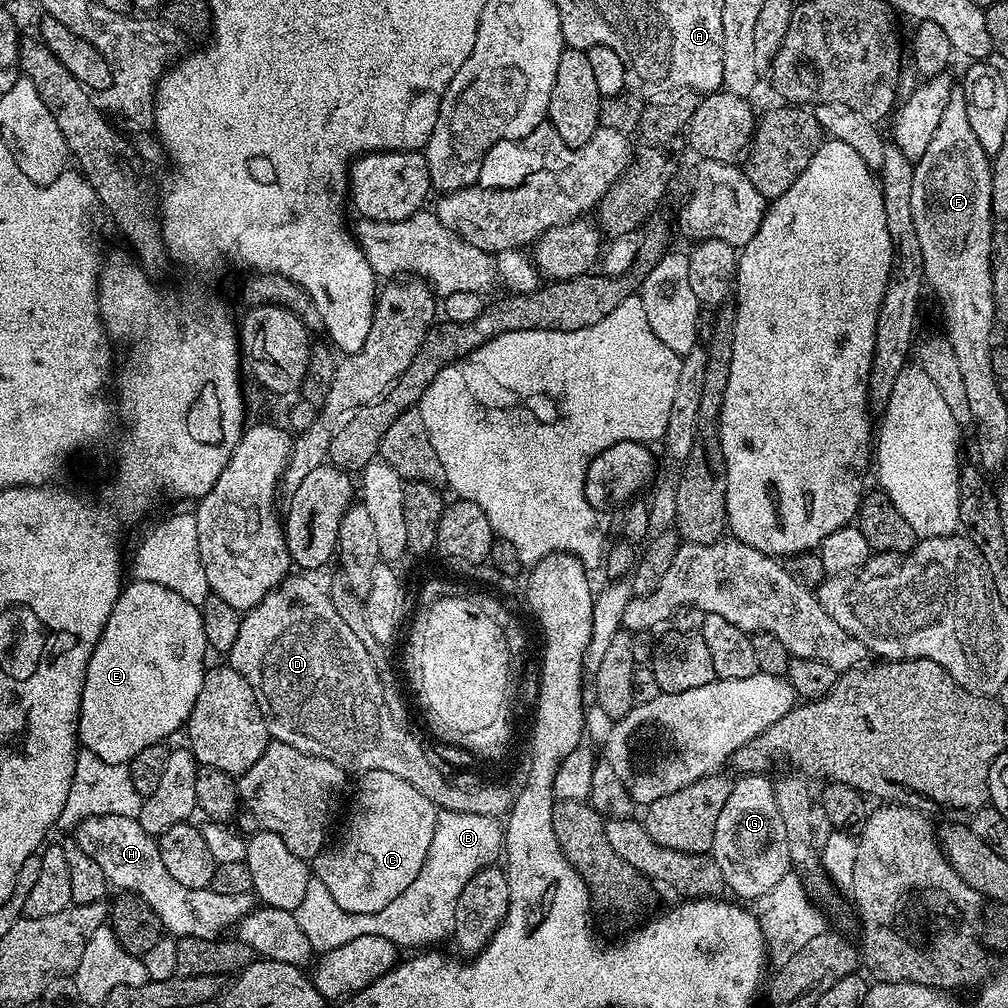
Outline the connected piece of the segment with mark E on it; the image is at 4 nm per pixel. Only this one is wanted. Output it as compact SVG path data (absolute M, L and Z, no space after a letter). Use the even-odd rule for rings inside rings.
M133 579L131 583L121 587L104 635L90 654L80 699L80 721L76 724L79 743L102 758L102 762L111 764L127 764L142 754L146 746L167 741L167 736L187 725L190 710L194 710L194 702L198 699L198 690L202 690L206 671L204 659L210 656L199 607L156 582Z

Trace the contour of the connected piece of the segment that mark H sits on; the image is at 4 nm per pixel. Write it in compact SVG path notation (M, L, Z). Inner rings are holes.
M108 814L86 818L76 825L74 835L74 843L98 862L109 885L120 892L135 892L140 896L142 902L158 914L161 929L173 937L215 940L223 937L227 928L228 931L235 929L254 907L249 894L218 894L212 887L190 890L190 886L182 886L170 878L170 870L166 870L166 862L162 862L157 837L144 831L137 817Z

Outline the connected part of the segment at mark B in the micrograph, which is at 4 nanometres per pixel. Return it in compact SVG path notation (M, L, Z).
M437 811L434 838L430 838L430 850L418 878L390 902L374 914L354 914L342 910L326 885L315 878L306 882L306 894L302 902L294 909L296 921L310 938L313 949L321 953L342 946L342 942L351 942L353 938L362 938L374 934L386 938L401 949L424 950L436 946L439 940L451 937L454 933L454 910L458 906L458 894L466 890L466 882L478 874L478 870L497 863L496 855L501 855L504 843L504 824L497 817L482 814L458 814L457 812Z

